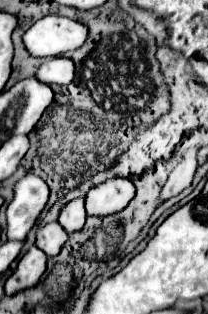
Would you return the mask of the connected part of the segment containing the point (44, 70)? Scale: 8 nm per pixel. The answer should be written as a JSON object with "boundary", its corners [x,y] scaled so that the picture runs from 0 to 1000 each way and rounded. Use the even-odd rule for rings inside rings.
{"boundary":[[[317,182],[212,188],[173,213],[163,245],[221,271],[327,271],[356,252],[356,201]]]}

